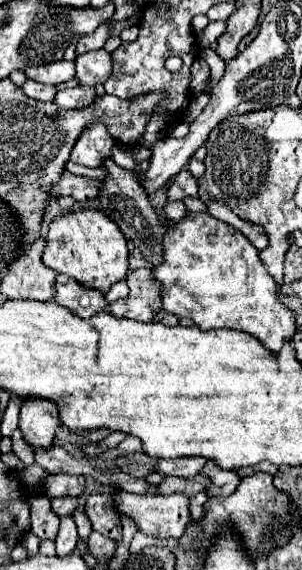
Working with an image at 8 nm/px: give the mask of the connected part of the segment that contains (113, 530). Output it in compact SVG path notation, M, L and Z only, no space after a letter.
M100 493L100 495L90 495L86 499L86 507L84 507L86 517L92 521L92 529L102 533L104 537L112 539L112 541L120 541L122 539L122 523L116 517L116 513L112 511L112 497L110 493Z

